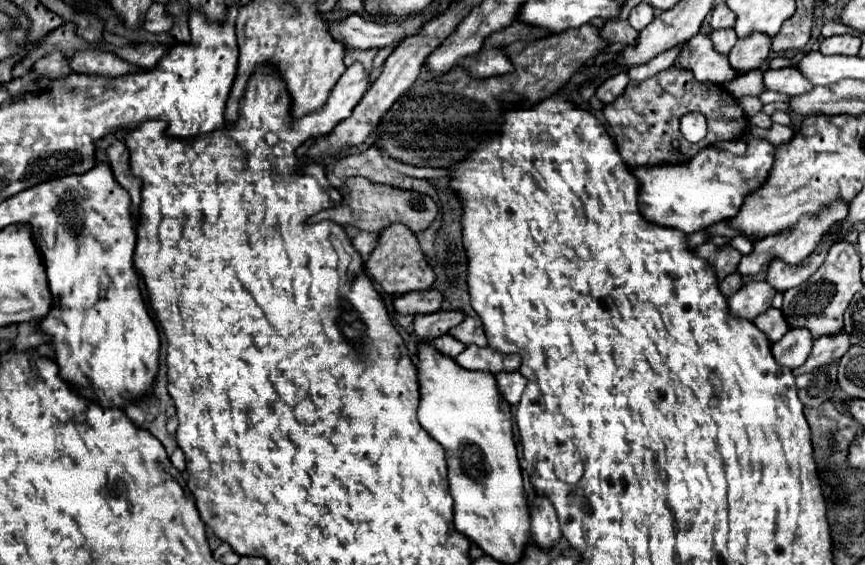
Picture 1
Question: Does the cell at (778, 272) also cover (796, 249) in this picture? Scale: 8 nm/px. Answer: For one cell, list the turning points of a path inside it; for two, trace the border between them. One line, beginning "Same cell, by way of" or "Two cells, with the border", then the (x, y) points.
Two cells, with the border (765, 269), (772, 260), (781, 260), (789, 265), (798, 265), (825, 239)

